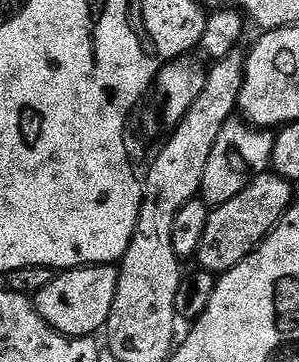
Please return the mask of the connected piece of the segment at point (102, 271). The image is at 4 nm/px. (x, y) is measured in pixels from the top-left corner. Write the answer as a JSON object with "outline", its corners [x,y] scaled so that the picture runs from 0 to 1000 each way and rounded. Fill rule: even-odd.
{"outline":[[[361,727],[314,738],[237,738],[181,757],[174,776],[107,818],[130,876],[157,887],[181,914],[247,931],[311,931],[341,912],[365,881],[371,843],[385,843],[395,740]]]}

